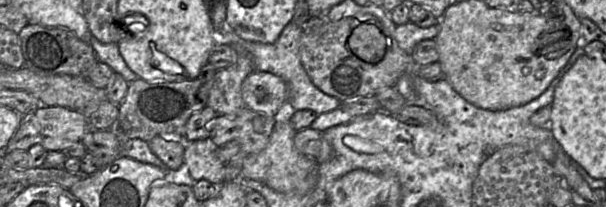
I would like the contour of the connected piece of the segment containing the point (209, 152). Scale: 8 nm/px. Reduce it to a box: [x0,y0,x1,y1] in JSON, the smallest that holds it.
[181,137,225,186]

